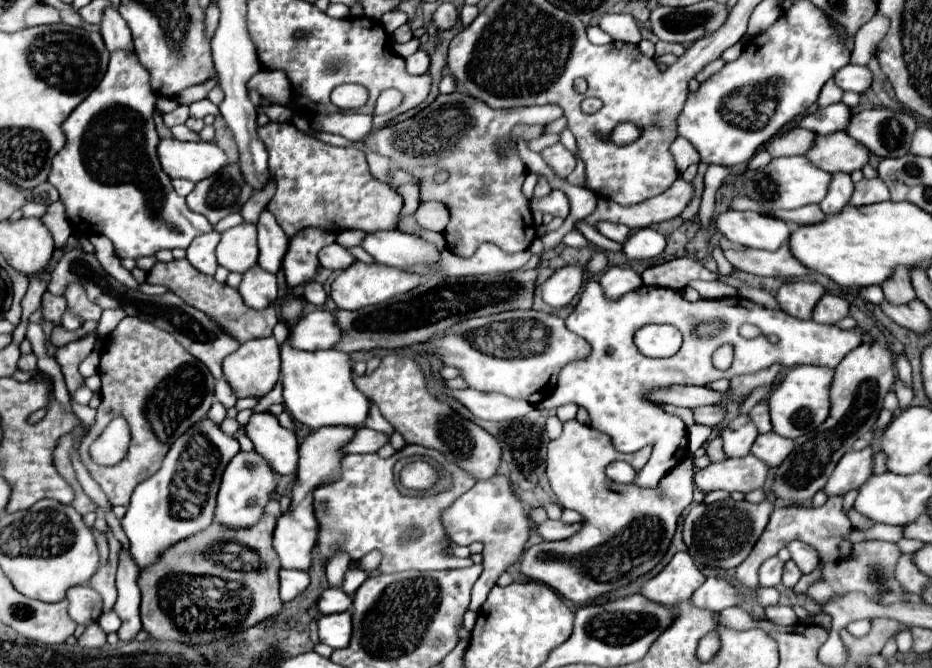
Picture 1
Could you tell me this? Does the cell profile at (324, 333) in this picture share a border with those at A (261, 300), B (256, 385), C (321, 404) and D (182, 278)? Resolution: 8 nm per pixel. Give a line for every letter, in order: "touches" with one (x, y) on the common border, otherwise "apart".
A: apart
B: touches (275, 340)
C: touches (302, 349)
D: touches (274, 327)

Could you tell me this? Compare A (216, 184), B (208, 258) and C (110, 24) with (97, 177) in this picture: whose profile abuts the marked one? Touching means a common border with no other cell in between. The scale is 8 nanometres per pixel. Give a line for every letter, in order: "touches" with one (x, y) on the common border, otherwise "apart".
A: touches (197, 212)
B: touches (199, 236)
C: touches (121, 49)

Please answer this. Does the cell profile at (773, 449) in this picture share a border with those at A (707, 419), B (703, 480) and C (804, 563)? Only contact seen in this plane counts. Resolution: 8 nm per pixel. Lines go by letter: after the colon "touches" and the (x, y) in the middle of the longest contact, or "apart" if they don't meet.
A: apart
B: touches (760, 459)
C: apart

